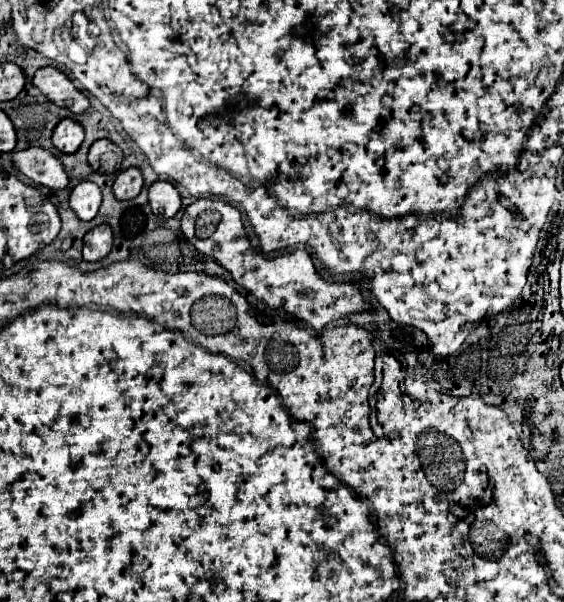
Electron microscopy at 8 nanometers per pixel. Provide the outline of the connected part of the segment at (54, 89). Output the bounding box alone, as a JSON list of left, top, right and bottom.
[33,68,89,114]

